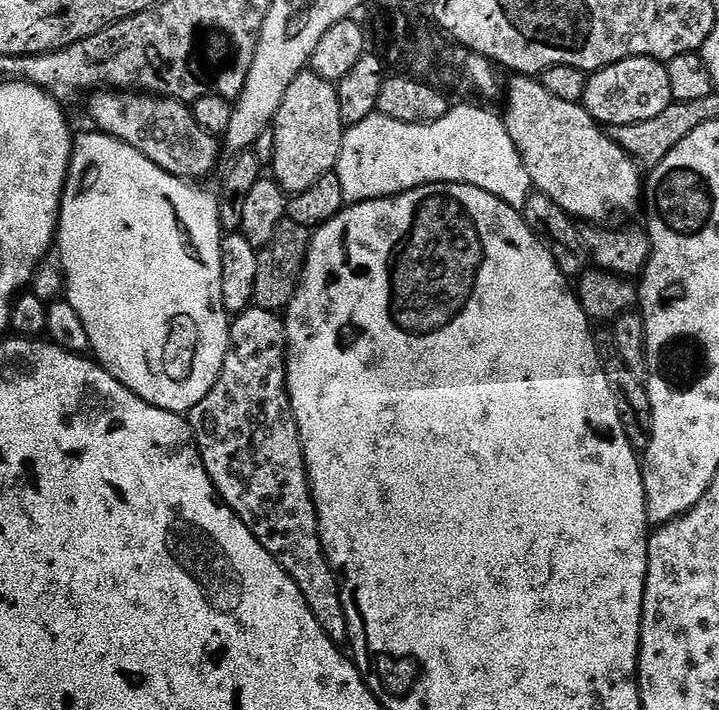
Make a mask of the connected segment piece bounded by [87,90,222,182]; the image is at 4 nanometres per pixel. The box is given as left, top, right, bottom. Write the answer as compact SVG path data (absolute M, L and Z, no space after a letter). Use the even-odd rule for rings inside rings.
M97 90L87 97L88 100L88 116L93 120L95 127L103 132L105 136L112 136L116 140L126 142L130 146L134 146L134 150L138 150L146 158L150 158L150 162L154 162L154 166L158 166L162 170L166 170L172 176L178 176L181 180L189 182L203 181L203 176L208 176L216 168L216 163L220 160L220 148L222 152L222 144L217 137L211 136L206 130L202 130L202 126L198 126L198 122L194 118L191 107L185 104L183 100L169 100L166 96L154 96L151 94L141 94L135 90Z

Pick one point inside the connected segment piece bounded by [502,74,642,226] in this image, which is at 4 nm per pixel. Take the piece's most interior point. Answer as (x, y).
(570, 157)

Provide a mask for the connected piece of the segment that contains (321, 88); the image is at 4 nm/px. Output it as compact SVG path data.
M305 70L290 82L290 90L286 90L286 98L282 98L282 106L278 106L276 119L272 121L274 134L274 154L270 165L271 175L285 194L295 194L302 190L310 190L318 178L335 169L338 154L342 146L342 138L346 125L342 122L342 110L338 110L338 94L333 81L322 78L317 72Z

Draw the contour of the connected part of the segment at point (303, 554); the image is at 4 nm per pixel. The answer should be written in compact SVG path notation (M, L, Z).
M255 306L239 313L230 324L228 353L218 374L218 382L214 382L210 394L206 394L206 398L192 408L190 423L200 457L206 466L206 474L212 479L217 496L283 566L298 590L302 590L302 598L306 598L310 614L318 618L318 626L322 626L324 633L340 646L348 640L348 623L338 577L320 544L316 507L304 465L304 448L300 445L296 420L292 417L292 404L288 400L287 342L284 321L277 313Z

